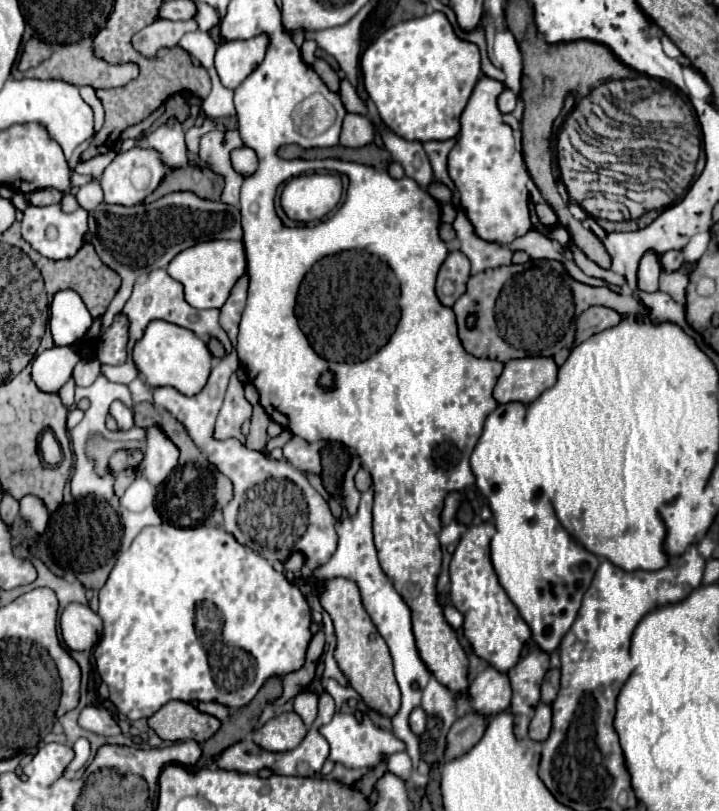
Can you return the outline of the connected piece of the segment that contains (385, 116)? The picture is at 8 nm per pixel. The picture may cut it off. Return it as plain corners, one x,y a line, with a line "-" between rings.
441,12
399,22
361,56
363,84
383,124
405,140
449,140
461,130
459,116
481,76
477,46
455,36

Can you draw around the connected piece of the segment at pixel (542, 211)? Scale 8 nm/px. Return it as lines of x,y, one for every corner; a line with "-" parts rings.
537,202
537,204
535,204
535,214
539,216
539,220
541,220
543,224
549,224
549,226
557,224
557,216
555,216
553,208
551,208
547,202

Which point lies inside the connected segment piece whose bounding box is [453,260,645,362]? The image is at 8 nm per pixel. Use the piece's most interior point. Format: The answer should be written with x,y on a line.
540,296

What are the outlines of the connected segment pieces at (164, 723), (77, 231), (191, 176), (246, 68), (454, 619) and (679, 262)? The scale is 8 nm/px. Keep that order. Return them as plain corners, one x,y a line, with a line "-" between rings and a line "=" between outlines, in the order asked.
167,702
157,714
153,714
153,718
149,718
149,726
161,740
175,742
189,738
205,742
219,730
221,722
187,702
=
53,204
45,208
27,206
27,210
23,212
23,222
21,222
23,238
31,244
33,250
37,250
41,256
51,260
71,258
83,246
85,232
87,232
87,210
83,208
77,208
75,212
65,214
59,204
=
187,166
183,170
169,170
165,182
145,200
155,202
171,192
193,192
205,200
219,200
223,190
223,178
211,170
201,170
199,166
=
257,36
251,40
221,42
215,54
215,70
221,84
235,90
263,60
267,48
267,38
=
445,606
445,620
457,630
457,628
461,628
463,626
463,616
461,616
461,612
459,610
455,610
453,606
=
669,250
661,254
661,266
663,270
679,270
683,266
683,250

